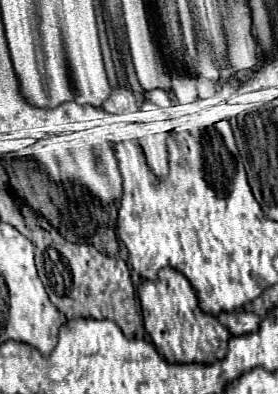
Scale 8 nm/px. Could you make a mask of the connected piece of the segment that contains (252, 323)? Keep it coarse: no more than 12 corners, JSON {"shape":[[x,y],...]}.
{"shape":[[225,312],[219,320],[233,336],[259,330],[255,312]]}

